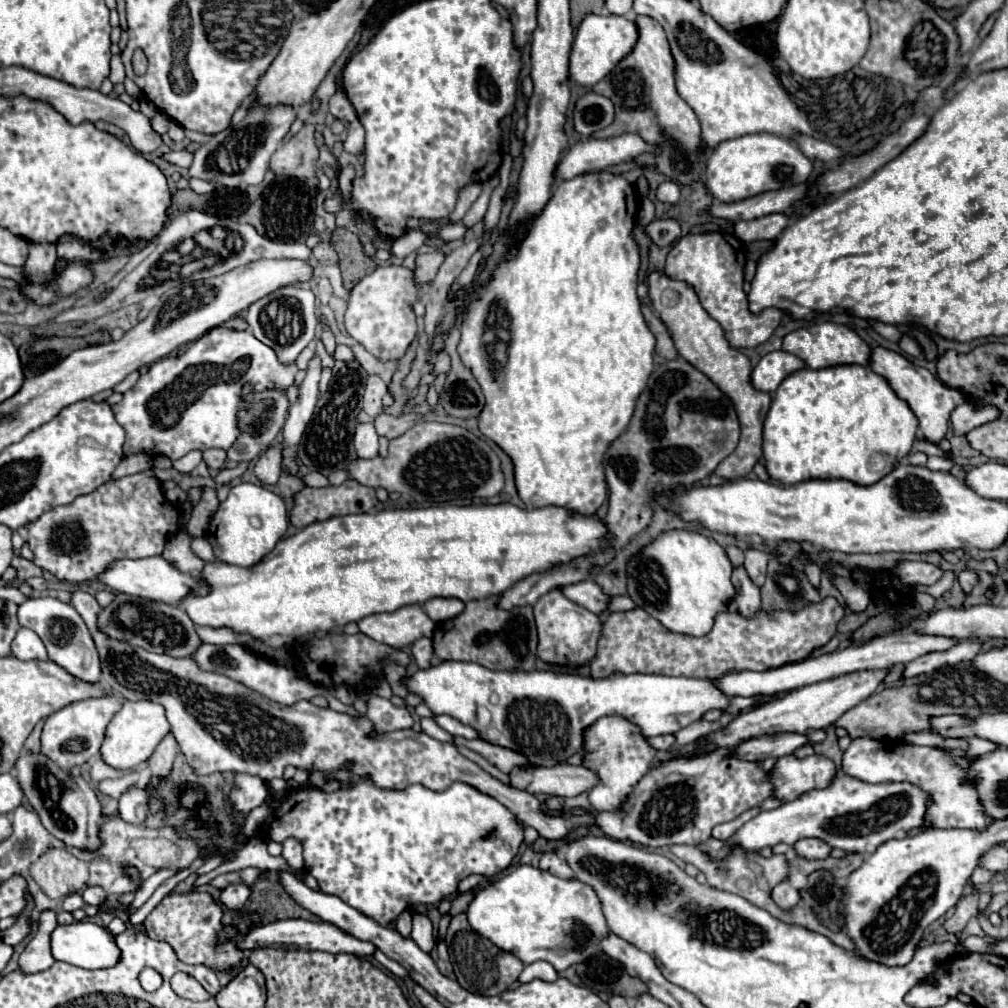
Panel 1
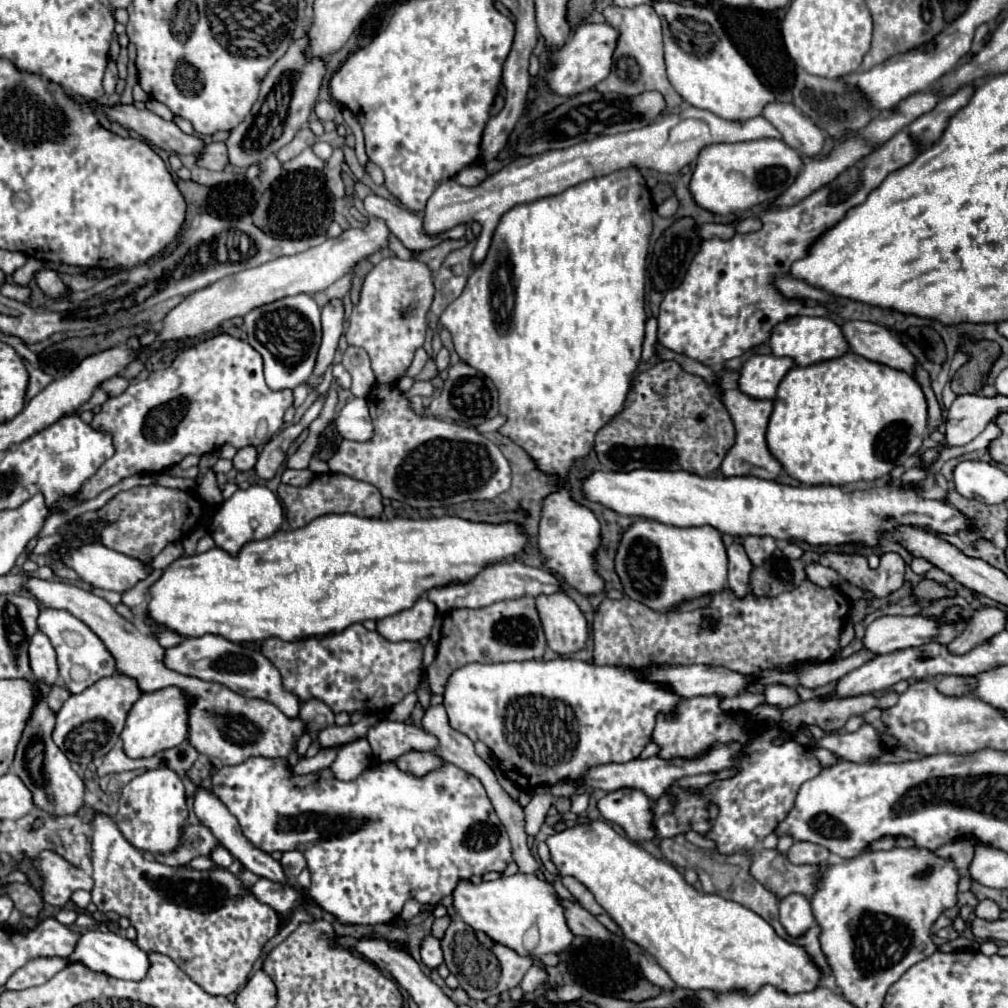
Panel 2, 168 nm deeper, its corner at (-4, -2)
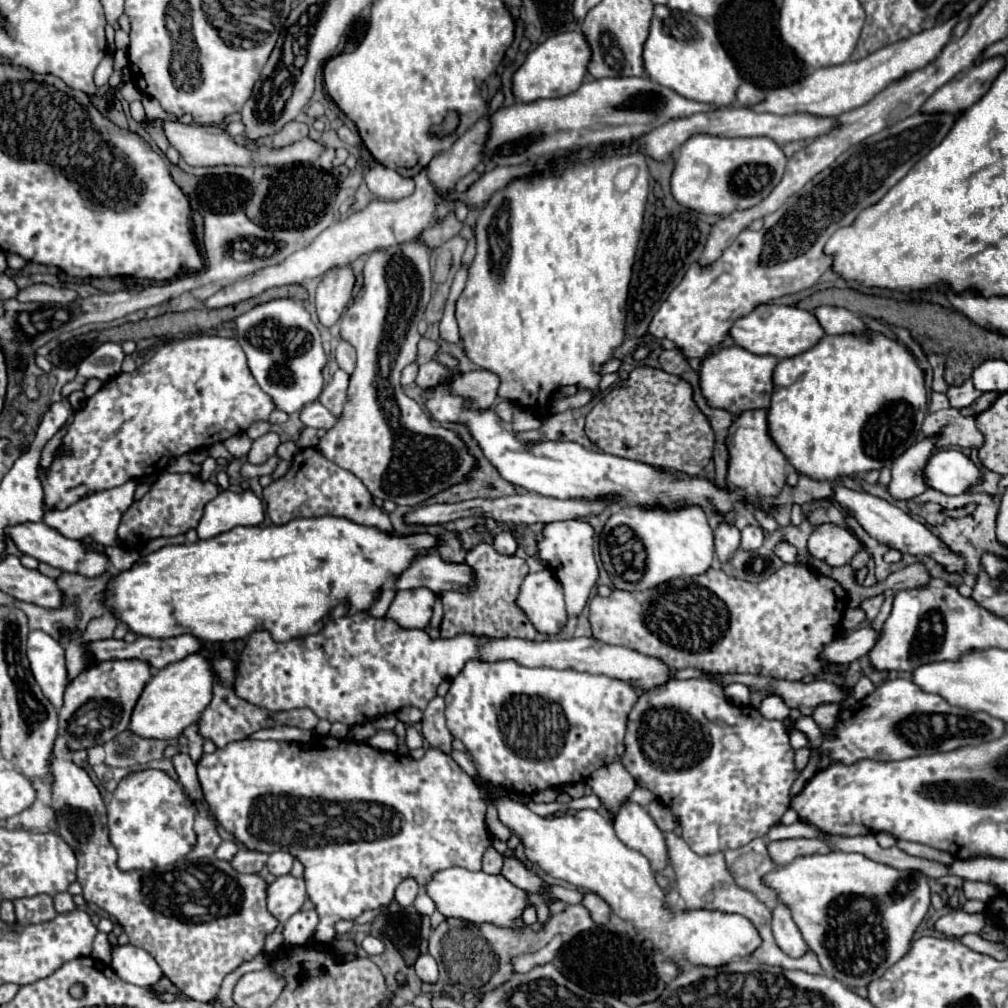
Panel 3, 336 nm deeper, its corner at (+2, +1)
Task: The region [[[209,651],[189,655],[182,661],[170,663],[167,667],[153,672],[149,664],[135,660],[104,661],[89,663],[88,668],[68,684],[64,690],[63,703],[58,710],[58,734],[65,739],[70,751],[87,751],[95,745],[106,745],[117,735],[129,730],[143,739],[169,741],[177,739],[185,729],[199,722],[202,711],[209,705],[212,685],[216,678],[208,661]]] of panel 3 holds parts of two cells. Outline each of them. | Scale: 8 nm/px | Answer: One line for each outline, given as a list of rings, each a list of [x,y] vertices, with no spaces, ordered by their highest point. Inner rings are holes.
[[[206,651],[189,655],[153,672],[131,713],[128,730],[143,739],[169,741],[177,739],[185,729],[198,723],[202,711],[211,702],[212,685],[216,682],[208,661],[209,654]]]
[[[135,660],[104,661],[104,663],[89,663],[88,668],[68,684],[64,690],[63,703],[58,710],[58,734],[65,739],[64,743],[70,751],[87,751],[95,745],[106,745],[111,739],[128,730],[131,713],[141,695],[141,692],[151,680],[153,674],[149,664]]]

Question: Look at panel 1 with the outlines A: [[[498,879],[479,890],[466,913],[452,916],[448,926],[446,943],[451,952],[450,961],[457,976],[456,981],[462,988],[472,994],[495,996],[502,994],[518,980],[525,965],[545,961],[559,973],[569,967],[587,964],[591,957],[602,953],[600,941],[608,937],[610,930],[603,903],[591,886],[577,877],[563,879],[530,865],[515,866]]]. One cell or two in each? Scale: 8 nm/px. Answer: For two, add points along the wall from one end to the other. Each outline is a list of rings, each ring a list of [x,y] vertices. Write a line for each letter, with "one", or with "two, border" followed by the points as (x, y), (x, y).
A: two, border (466, 912), (468, 923), (476, 931), (490, 939), (500, 949), (512, 953), (524, 965)

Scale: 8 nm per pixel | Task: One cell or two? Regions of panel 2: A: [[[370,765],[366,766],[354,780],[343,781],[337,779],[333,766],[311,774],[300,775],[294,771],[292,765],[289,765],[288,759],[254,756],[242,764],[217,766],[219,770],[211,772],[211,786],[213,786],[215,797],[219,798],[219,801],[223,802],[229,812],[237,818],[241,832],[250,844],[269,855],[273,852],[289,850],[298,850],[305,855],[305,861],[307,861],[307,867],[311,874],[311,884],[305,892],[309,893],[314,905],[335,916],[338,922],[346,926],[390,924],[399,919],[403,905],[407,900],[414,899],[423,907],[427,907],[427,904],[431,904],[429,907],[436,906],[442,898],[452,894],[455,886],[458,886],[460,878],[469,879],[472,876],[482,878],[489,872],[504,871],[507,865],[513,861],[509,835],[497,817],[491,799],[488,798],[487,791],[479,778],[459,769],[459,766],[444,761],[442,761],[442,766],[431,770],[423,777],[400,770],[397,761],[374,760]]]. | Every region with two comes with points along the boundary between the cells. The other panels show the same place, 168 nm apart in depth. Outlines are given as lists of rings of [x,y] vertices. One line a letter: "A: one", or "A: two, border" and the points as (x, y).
A: one

